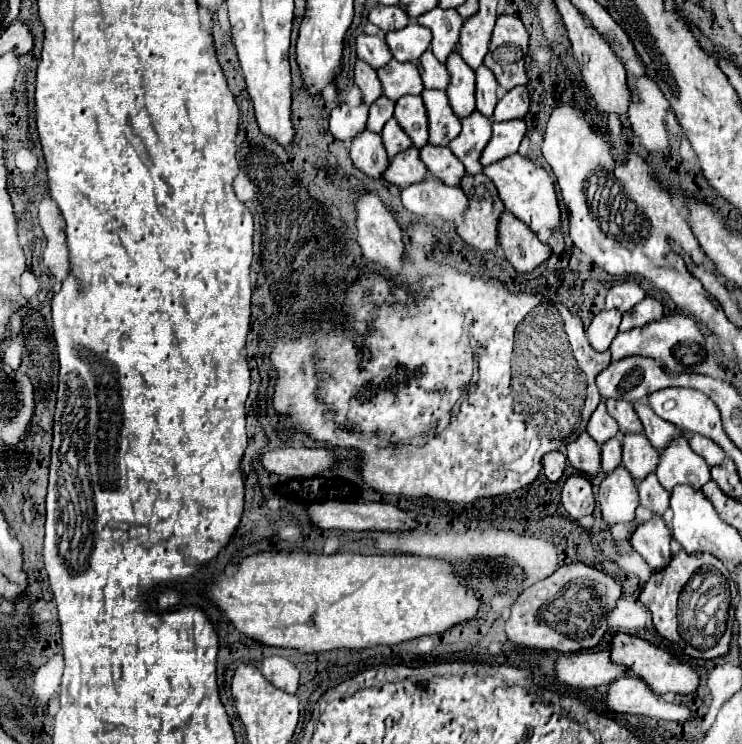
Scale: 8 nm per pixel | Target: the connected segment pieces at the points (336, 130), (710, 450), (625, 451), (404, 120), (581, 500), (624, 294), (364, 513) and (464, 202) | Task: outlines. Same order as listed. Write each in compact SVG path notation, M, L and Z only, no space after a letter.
M340 104L330 114L330 132L336 140L346 142L366 130L366 120L368 120L368 106L362 104L352 108L348 104Z
M690 434L688 444L690 444L690 448L692 448L696 454L700 454L700 456L706 460L706 464L708 464L710 468L720 466L720 464L724 462L724 458L726 458L724 452L722 452L710 438L704 438L704 436L700 436L700 434Z
M628 434L628 438L622 440L622 464L632 474L636 484L656 470L658 460L660 454L644 434Z
M404 96L396 102L394 118L402 130L410 136L414 146L422 148L428 144L428 118L422 96Z
M580 474L570 476L562 486L562 506L574 520L590 516L594 512L594 494L590 480Z
M622 282L618 286L614 286L608 296L606 296L606 310L620 310L622 314L632 310L636 304L640 304L644 300L644 290L636 284L636 282Z
M320 502L308 506L308 514L314 526L318 528L338 528L338 530L386 530L386 532L406 532L418 526L418 520L412 518L406 510L400 510L388 502Z
M426 178L402 190L402 204L418 216L438 214L444 220L458 222L468 208L468 198L456 186L446 186L438 178Z

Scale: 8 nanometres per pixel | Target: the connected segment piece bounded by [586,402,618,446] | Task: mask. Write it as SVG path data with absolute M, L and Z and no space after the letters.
M600 402L598 408L594 410L586 432L596 440L598 446L602 446L604 442L608 442L610 438L614 438L618 434L616 420L606 412L606 404L604 402Z

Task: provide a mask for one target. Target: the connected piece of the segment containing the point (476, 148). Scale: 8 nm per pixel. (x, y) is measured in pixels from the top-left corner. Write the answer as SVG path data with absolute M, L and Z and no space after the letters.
M474 110L470 116L462 118L462 130L460 134L448 144L452 154L464 164L468 174L480 174L482 164L480 164L480 154L484 146L488 144L492 134L492 122L478 110Z

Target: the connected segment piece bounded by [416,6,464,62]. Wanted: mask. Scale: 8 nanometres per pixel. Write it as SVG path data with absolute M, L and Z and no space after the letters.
M436 6L430 12L424 12L416 18L418 24L426 26L432 30L432 52L434 56L444 62L444 58L456 48L458 38L460 38L460 26L462 26L462 16L456 14L456 10L444 10Z

